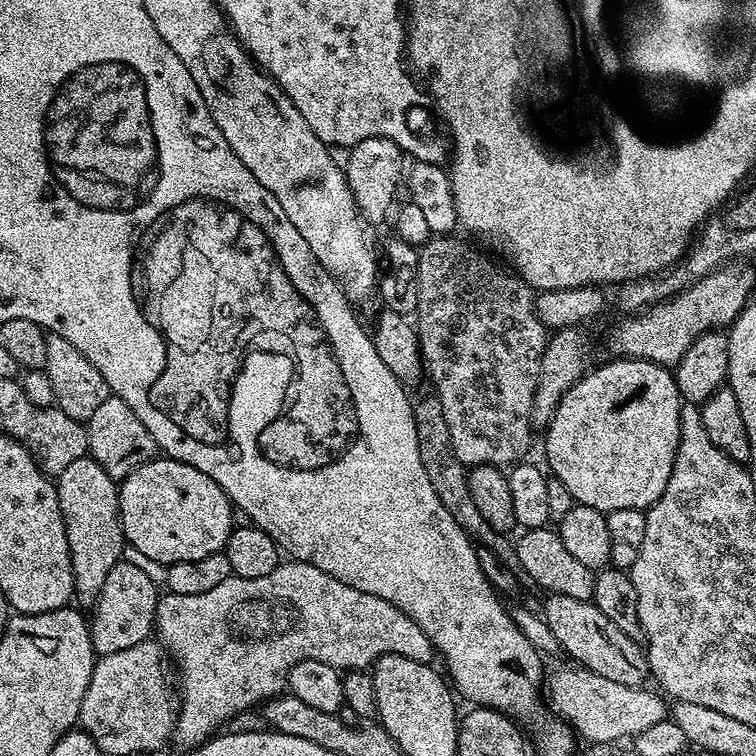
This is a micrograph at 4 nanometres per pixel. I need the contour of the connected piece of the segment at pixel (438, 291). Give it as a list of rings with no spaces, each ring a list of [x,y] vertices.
[[[440,234],[429,239],[428,243],[419,249],[418,262],[418,306],[414,313],[416,332],[420,335],[420,355],[424,357],[427,377],[431,380],[435,395],[439,396],[442,404],[442,415],[449,426],[450,442],[453,443],[454,454],[465,466],[478,464],[495,464],[497,466],[511,466],[525,459],[524,451],[532,440],[532,403],[536,387],[540,381],[540,363],[544,348],[548,344],[549,329],[545,328],[536,316],[536,296],[534,290],[525,280],[511,271],[500,272],[501,265],[495,259],[487,260],[480,252],[475,252],[468,244],[460,240],[451,240],[448,234]]]

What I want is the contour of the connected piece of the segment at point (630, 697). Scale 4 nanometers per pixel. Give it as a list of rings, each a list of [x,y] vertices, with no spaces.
[[[568,666],[572,668],[560,668],[557,670],[556,673],[549,675],[546,680],[546,700],[552,703],[551,711],[555,713],[559,719],[563,720],[565,724],[568,725],[569,728],[573,729],[575,735],[579,737],[581,741],[587,742],[588,744],[614,744],[617,742],[624,742],[627,738],[635,738],[638,734],[642,734],[642,730],[646,730],[649,726],[654,726],[658,722],[662,722],[663,720],[669,719],[670,716],[670,708],[669,705],[666,703],[664,705],[665,697],[661,695],[659,691],[651,692],[648,689],[648,686],[641,686],[635,688],[634,686],[621,686],[618,682],[610,682],[610,678],[602,678],[602,674],[594,674],[589,670],[589,668],[582,668],[579,666]]]

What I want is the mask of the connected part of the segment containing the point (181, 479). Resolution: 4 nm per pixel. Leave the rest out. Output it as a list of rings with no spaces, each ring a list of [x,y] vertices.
[[[157,458],[138,466],[134,474],[119,481],[120,525],[124,531],[126,544],[134,547],[146,557],[165,565],[178,562],[194,562],[194,558],[206,558],[206,554],[221,551],[228,535],[232,533],[233,503],[228,495],[202,470],[183,464],[177,460]]]

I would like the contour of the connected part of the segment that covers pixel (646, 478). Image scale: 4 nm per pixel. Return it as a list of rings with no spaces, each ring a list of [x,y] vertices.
[[[612,358],[609,364],[595,368],[585,372],[577,384],[570,386],[570,390],[566,390],[566,394],[554,410],[552,421],[549,422],[543,433],[543,436],[545,435],[544,456],[548,459],[547,471],[555,479],[560,480],[562,486],[566,486],[566,490],[570,490],[573,501],[577,504],[585,504],[605,514],[627,508],[647,510],[654,502],[658,502],[658,498],[662,498],[662,490],[666,490],[666,482],[670,482],[670,474],[674,470],[674,458],[680,441],[680,410],[682,407],[675,375],[663,364],[655,364],[652,360],[633,360],[631,358]]]

